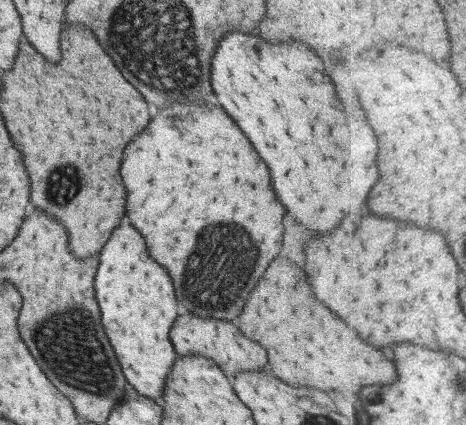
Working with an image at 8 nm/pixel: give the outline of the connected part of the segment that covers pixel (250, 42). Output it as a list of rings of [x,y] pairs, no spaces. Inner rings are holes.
[[[231,32],[219,42],[211,68],[215,96],[267,164],[271,172],[271,186],[275,186],[273,190],[287,208],[287,214],[291,214],[293,220],[311,234],[319,236],[329,234],[343,218],[365,216],[365,206],[371,194],[369,188],[373,190],[381,178],[377,164],[379,138],[369,124],[365,110],[345,108],[333,82],[323,76],[323,62],[307,46],[297,42],[273,46],[257,36],[245,36],[241,32]]]

